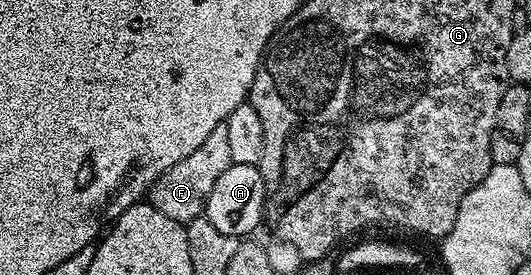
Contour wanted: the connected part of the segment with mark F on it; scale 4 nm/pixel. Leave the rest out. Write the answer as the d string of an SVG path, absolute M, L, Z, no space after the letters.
M223 123L215 126L214 130L207 134L207 139L193 153L187 154L183 162L175 162L175 166L168 168L155 181L147 193L148 203L153 205L155 210L159 210L159 214L167 214L167 218L173 221L184 225L190 224L195 217L204 213L207 198L211 198L215 181L232 165L227 126Z

